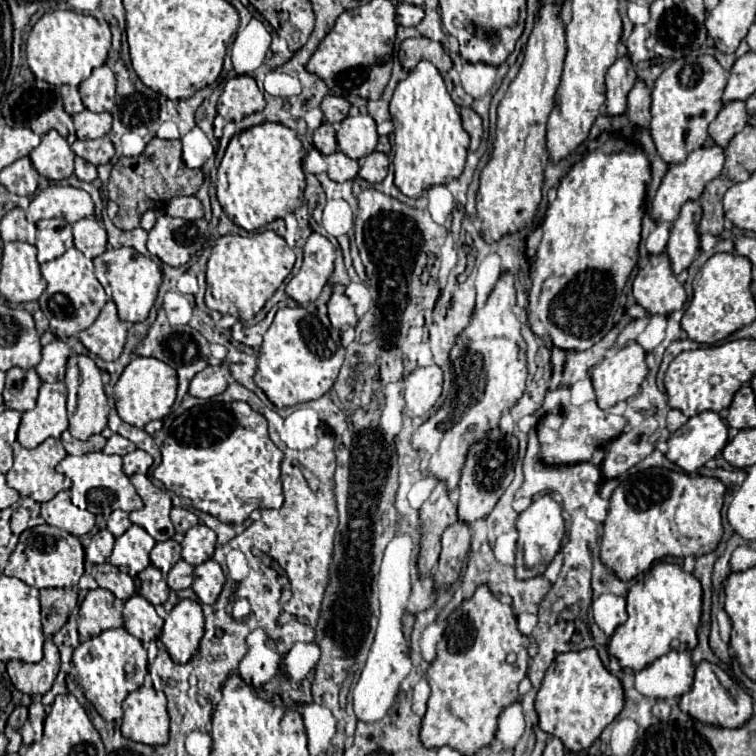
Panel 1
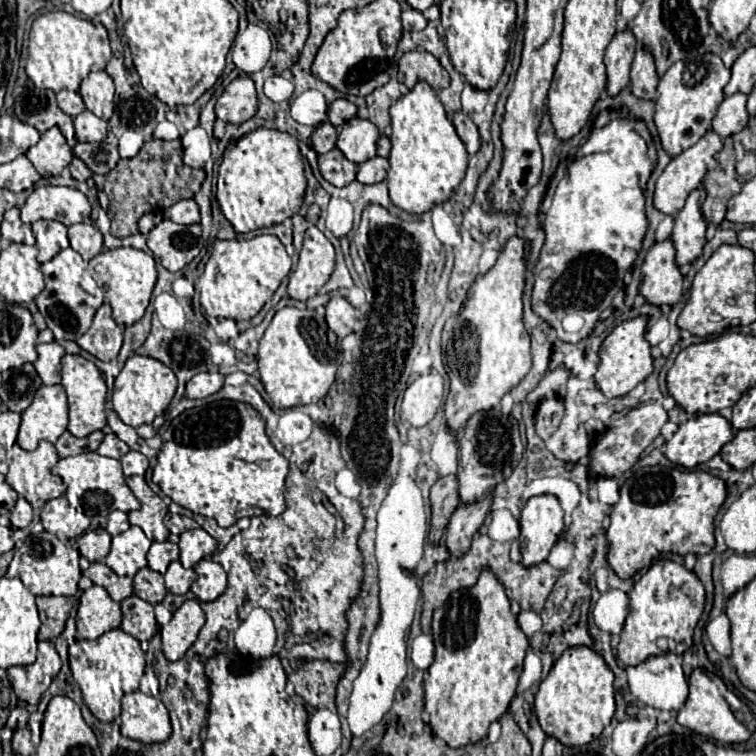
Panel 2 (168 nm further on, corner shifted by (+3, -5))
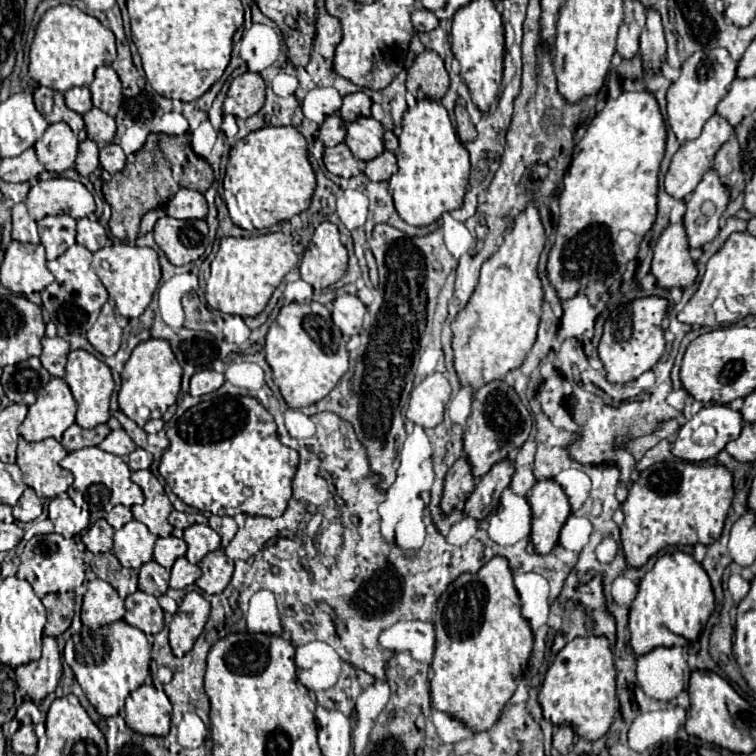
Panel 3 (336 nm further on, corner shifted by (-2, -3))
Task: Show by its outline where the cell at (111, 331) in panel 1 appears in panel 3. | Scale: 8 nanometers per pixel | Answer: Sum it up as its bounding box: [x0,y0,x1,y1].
[86,300,122,356]

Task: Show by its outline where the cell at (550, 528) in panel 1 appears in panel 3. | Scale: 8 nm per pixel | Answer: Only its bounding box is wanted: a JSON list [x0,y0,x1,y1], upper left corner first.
[528,480,572,554]

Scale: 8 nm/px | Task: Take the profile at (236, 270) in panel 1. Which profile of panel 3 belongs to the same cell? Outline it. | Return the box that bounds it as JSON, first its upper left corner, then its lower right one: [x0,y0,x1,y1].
[206,232,298,318]

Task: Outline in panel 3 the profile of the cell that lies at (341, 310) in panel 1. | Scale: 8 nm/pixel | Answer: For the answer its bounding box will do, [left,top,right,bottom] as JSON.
[332,294,366,338]

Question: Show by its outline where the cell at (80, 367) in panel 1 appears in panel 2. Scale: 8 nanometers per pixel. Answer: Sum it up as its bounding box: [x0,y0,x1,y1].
[61,354,107,438]

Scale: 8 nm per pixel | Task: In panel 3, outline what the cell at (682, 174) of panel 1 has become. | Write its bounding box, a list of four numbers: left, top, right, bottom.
[664,114,734,200]

